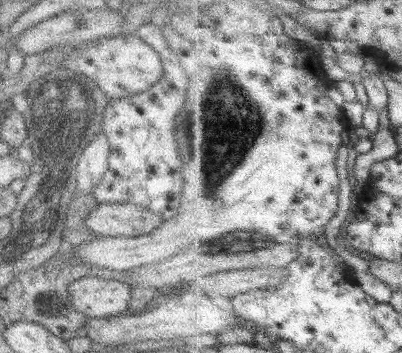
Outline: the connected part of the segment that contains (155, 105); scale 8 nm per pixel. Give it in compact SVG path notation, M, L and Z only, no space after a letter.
M139 18L131 31L159 53L164 72L161 80L145 92L113 100L113 106L107 106L102 132L111 144L108 170L92 195L98 203L130 203L161 215L165 221L173 220L184 185L179 150L173 140L173 124L187 96L187 76L159 26Z

